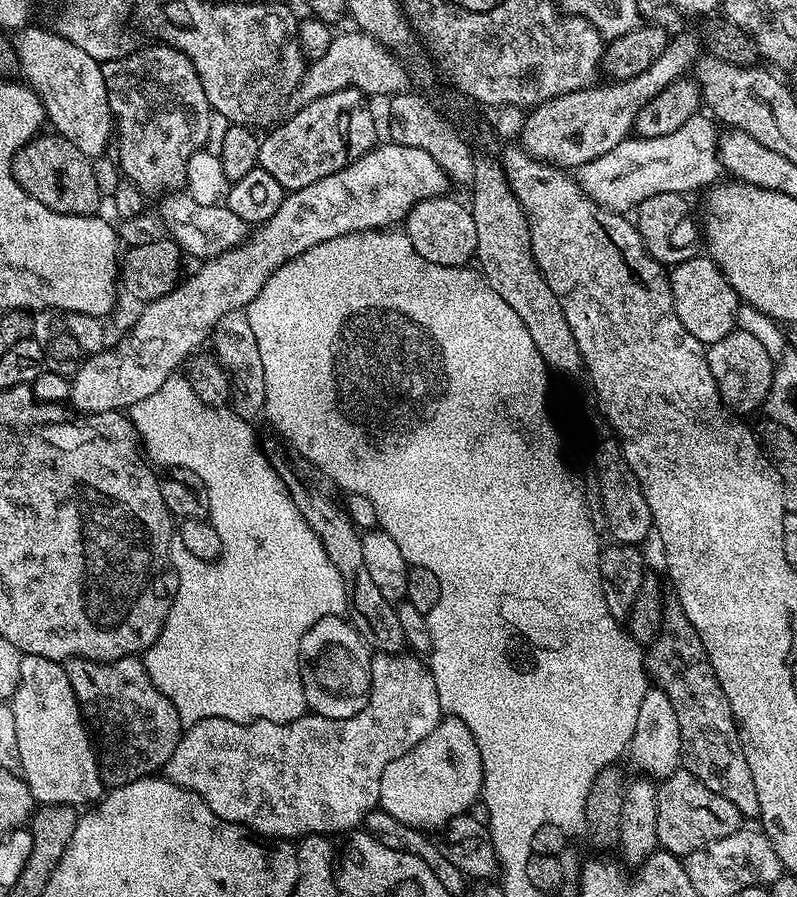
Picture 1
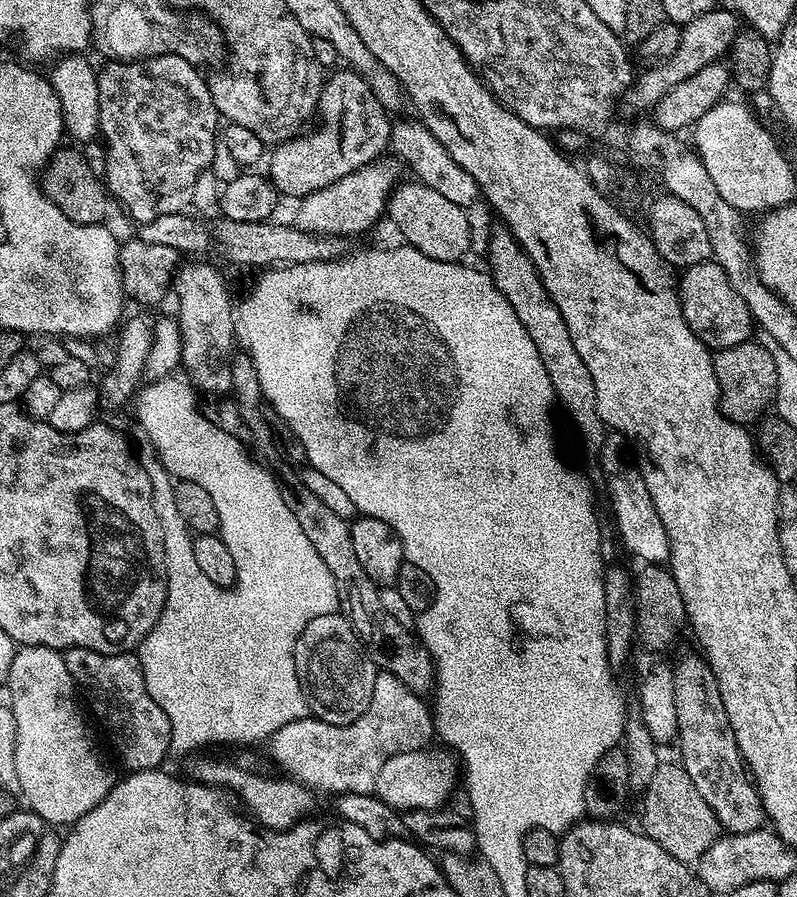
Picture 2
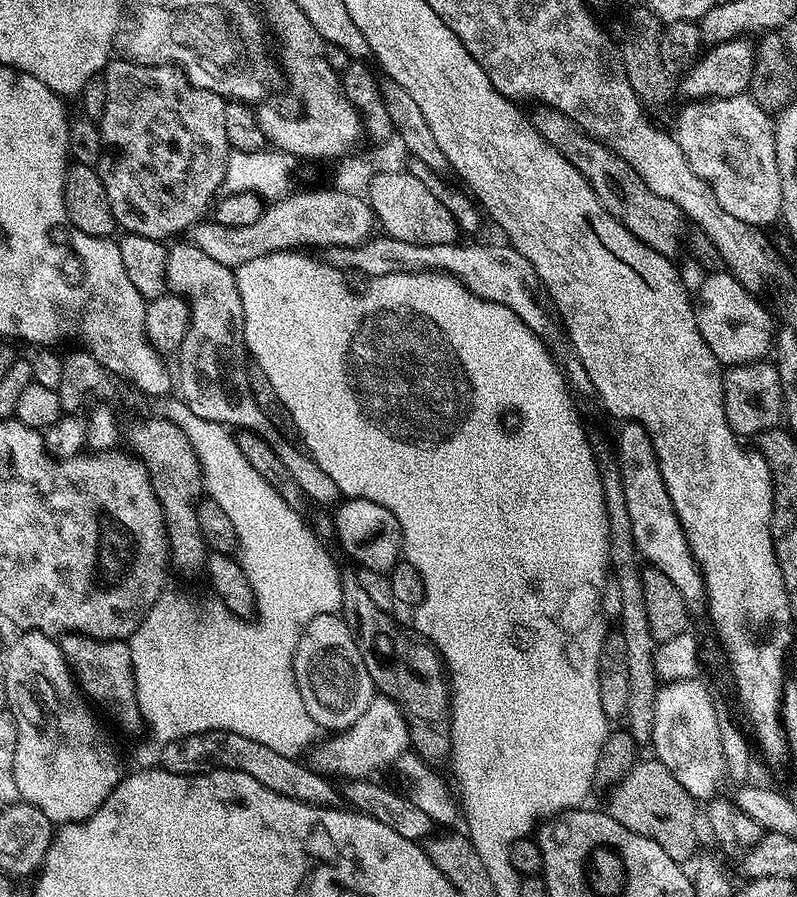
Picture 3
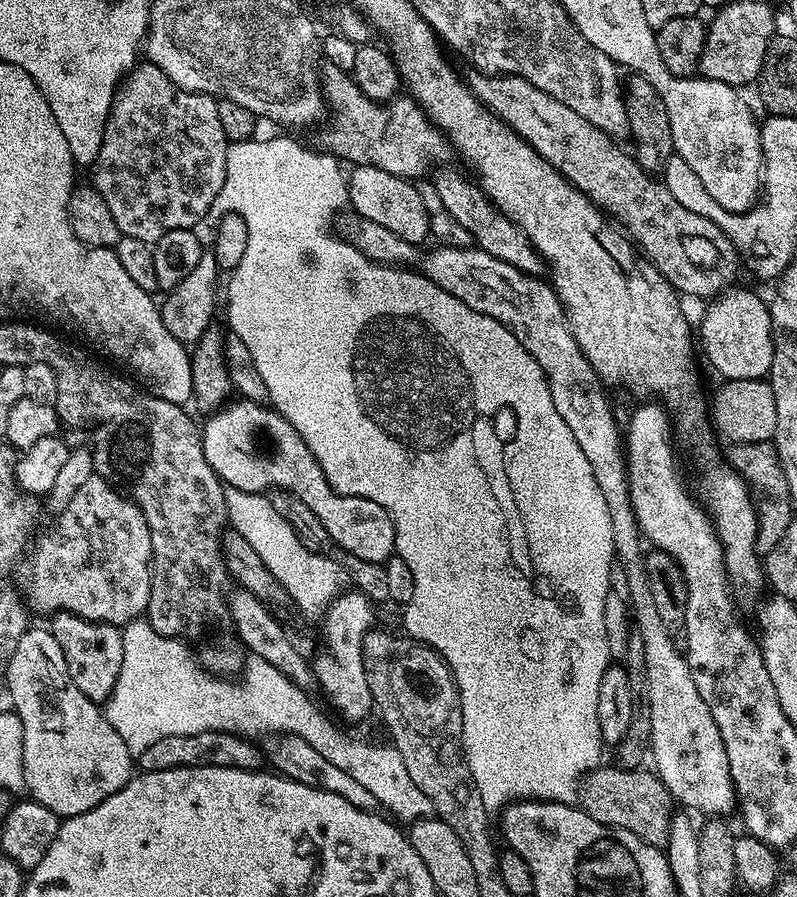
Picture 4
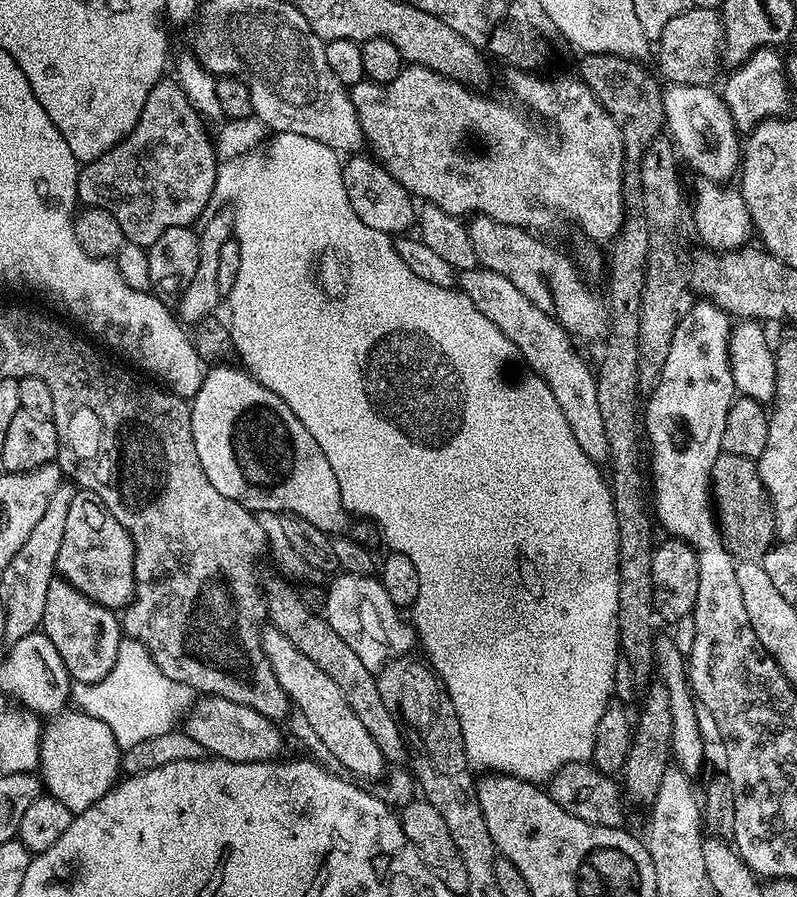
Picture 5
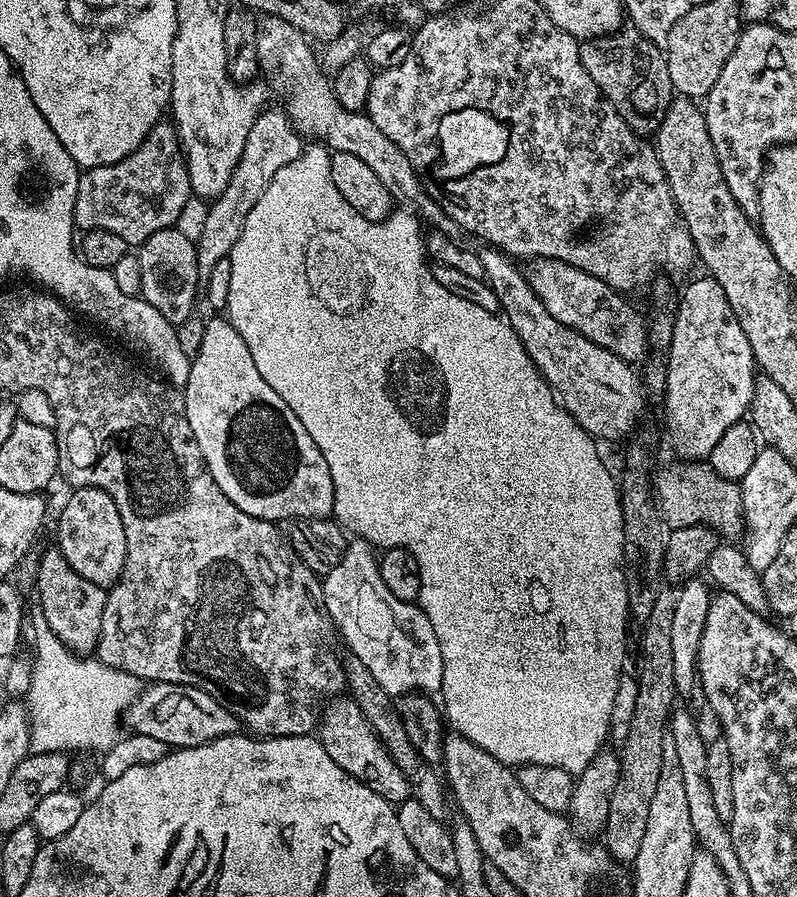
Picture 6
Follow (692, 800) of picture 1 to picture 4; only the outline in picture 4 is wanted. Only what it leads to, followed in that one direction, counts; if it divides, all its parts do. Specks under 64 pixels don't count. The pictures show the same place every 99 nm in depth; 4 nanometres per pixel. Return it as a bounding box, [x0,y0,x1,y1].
[578,766,674,845]

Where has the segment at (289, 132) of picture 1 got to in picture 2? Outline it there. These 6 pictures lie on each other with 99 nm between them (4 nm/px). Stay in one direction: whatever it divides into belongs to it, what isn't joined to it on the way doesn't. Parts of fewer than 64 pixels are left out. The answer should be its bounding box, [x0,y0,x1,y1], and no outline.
[266,80,356,198]

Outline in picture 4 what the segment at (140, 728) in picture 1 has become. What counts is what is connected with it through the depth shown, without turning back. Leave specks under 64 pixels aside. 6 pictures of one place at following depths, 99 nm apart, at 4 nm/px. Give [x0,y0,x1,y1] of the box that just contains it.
[50,612,122,702]

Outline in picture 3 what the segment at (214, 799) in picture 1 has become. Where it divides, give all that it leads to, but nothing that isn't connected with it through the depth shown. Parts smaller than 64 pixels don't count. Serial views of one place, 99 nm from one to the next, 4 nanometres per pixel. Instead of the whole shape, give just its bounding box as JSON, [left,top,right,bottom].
[311,695,409,780]

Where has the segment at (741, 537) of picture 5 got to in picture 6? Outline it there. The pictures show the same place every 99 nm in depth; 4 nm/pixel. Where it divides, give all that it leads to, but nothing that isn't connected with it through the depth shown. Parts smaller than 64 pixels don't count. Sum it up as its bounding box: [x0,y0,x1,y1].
[654,462,746,542]

